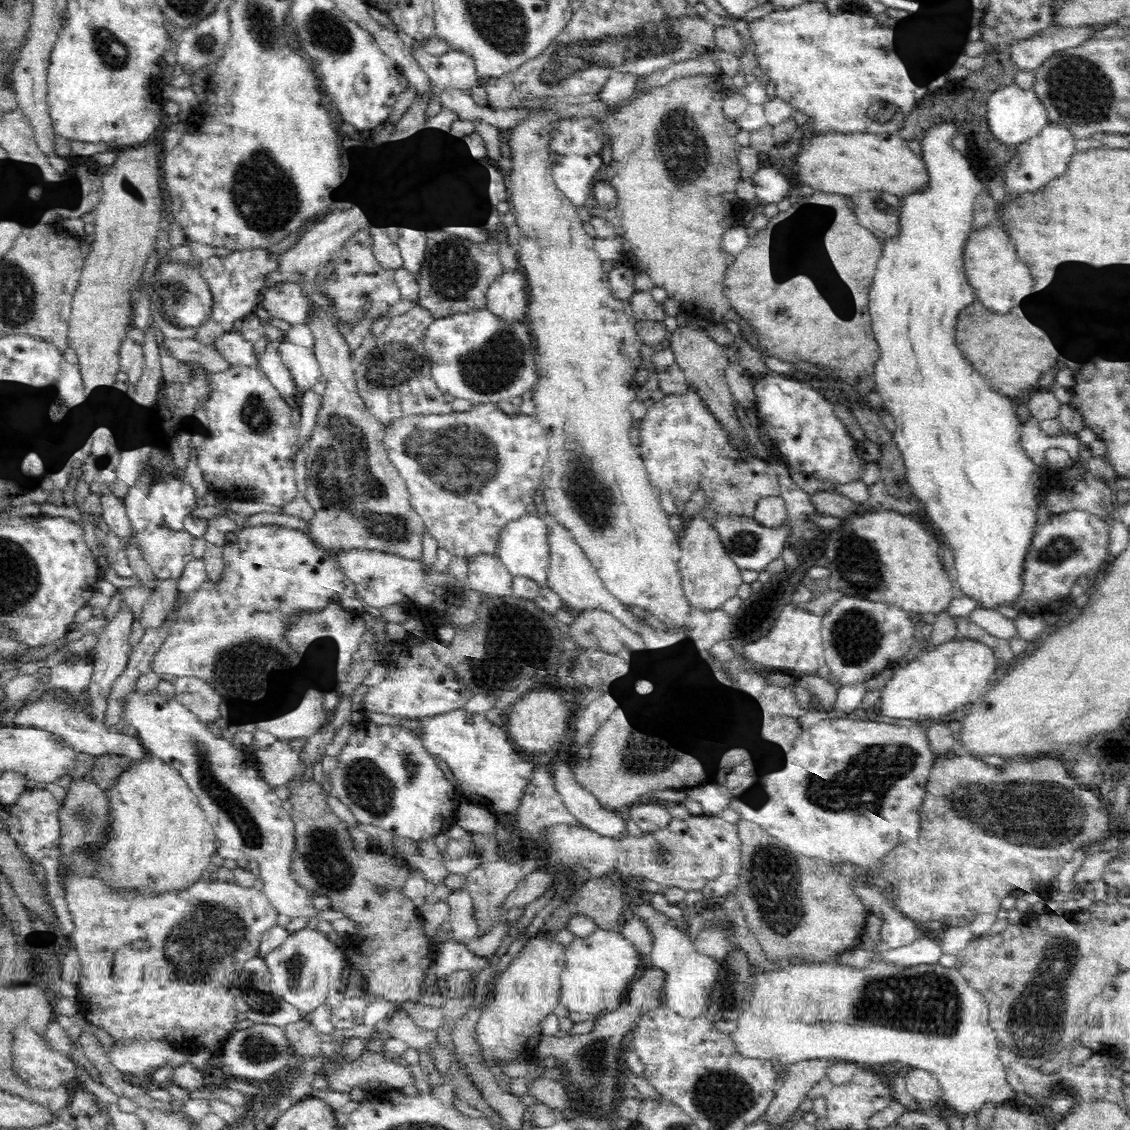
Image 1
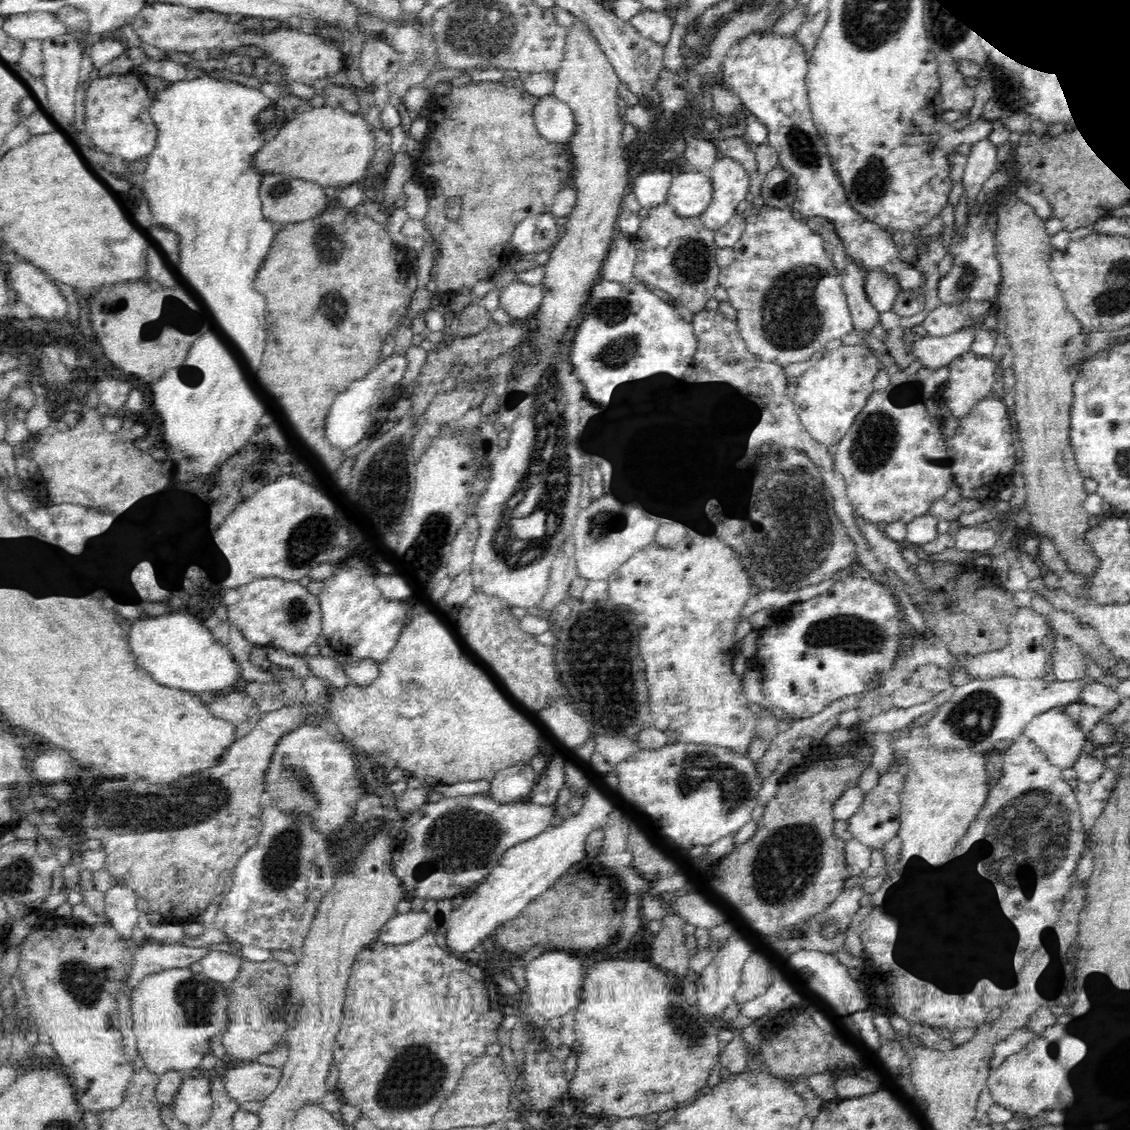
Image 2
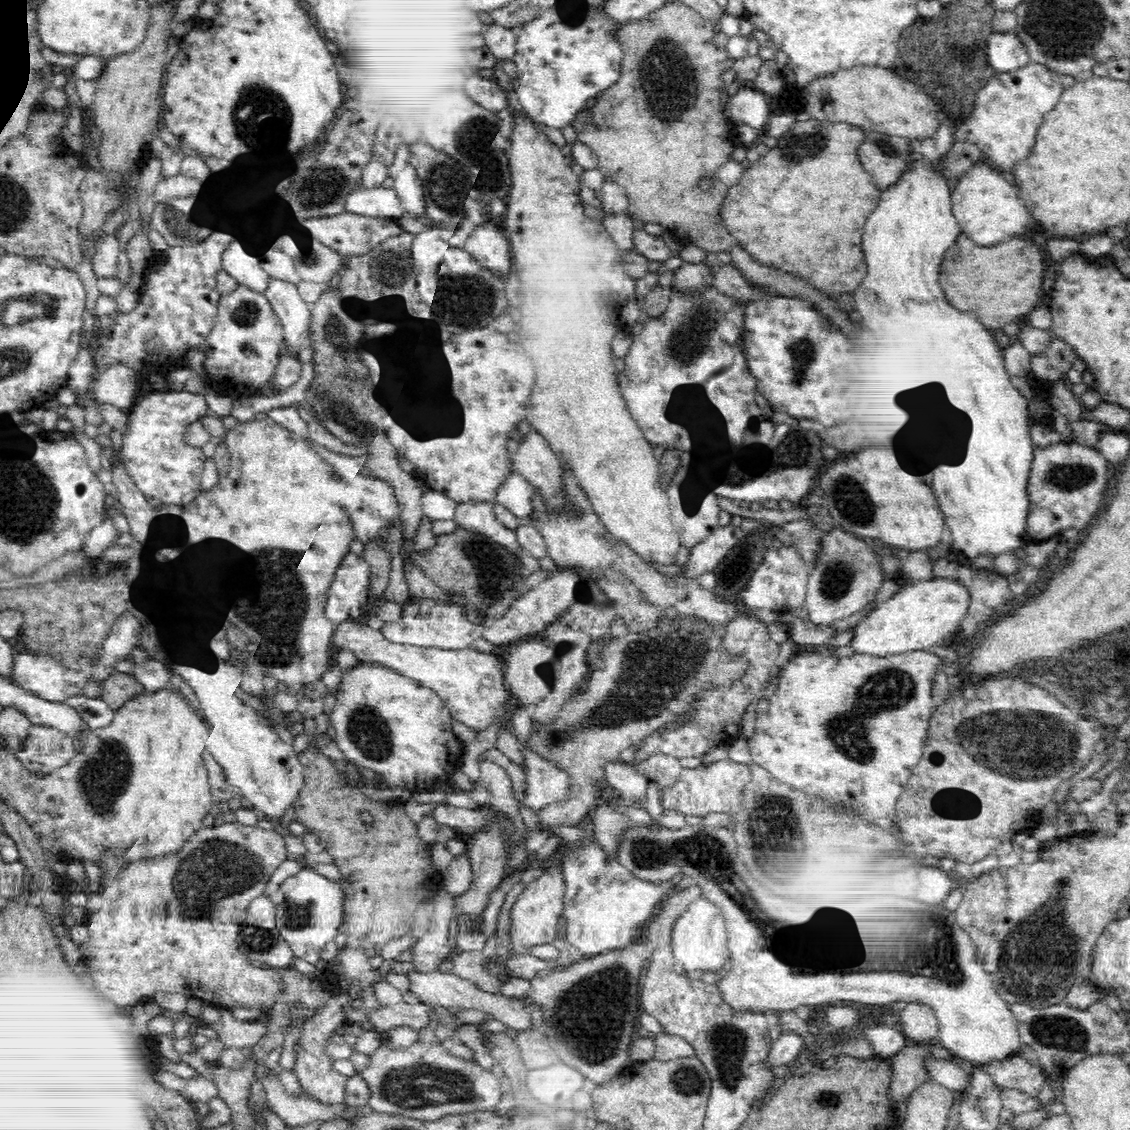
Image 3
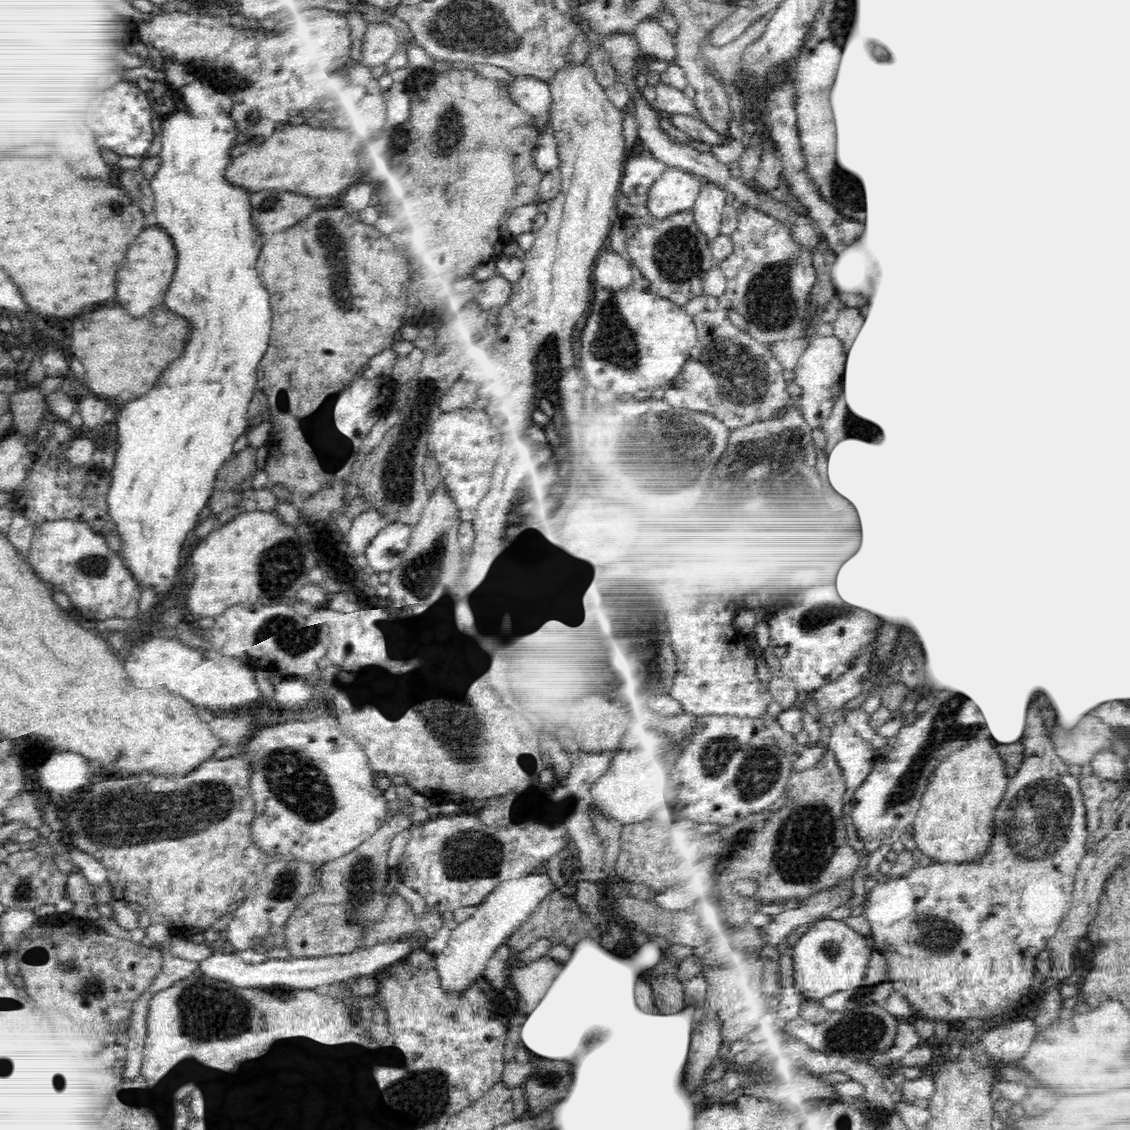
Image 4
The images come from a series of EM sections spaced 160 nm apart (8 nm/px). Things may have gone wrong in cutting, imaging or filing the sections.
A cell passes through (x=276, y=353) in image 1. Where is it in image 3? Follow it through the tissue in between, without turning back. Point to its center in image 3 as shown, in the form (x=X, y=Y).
(x=294, y=317)

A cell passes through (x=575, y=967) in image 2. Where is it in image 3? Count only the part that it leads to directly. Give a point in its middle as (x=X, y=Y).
(x=605, y=909)

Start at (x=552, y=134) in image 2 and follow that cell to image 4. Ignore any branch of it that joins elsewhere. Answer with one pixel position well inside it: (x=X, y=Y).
(x=533, y=97)

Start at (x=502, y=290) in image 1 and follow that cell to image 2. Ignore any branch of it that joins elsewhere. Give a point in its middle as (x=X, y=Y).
(x=618, y=265)

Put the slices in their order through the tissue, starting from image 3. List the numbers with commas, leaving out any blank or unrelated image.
3, 1, 4, 2

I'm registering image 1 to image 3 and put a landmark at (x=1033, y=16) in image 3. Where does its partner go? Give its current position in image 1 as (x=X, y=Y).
(x=1048, y=84)

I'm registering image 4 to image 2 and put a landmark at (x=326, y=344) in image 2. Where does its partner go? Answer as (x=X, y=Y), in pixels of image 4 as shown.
(x=336, y=342)

